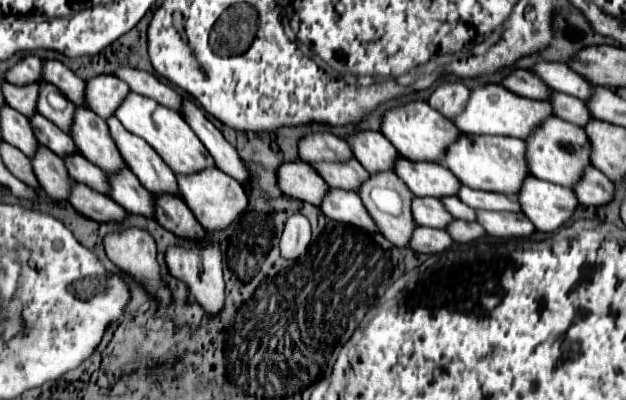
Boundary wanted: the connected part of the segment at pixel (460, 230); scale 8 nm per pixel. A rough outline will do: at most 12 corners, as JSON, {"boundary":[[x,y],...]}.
{"boundary":[[458,221],[446,227],[454,241],[474,241],[484,235],[476,221]]}

